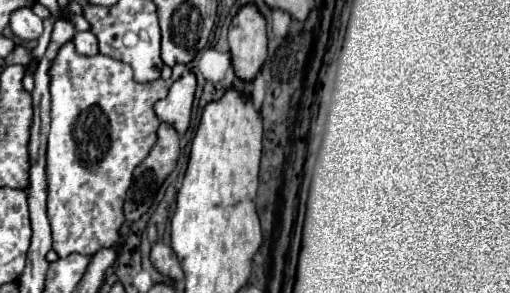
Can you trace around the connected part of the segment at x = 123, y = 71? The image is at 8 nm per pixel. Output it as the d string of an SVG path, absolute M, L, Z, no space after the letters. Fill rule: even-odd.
M74 42L62 44L48 70L50 76L50 134L46 150L46 214L52 228L52 248L60 258L68 254L94 256L102 248L110 248L120 238L124 222L124 194L132 182L132 170L148 156L156 142L160 120L154 114L154 104L166 98L166 82L162 78L138 84L132 78L132 68L104 54L80 56Z

